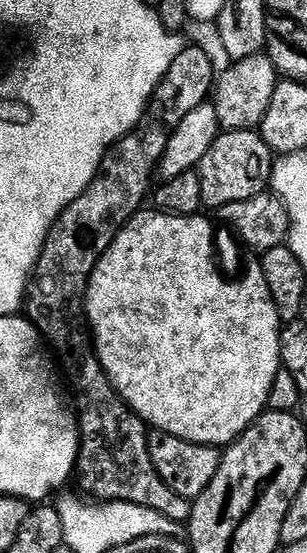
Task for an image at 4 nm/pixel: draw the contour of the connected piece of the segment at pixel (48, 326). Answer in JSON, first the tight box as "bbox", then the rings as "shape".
{"bbox":[24,47,216,523],"shape":[[[183,47],[180,55],[176,55],[172,67],[168,67],[164,79],[158,84],[154,94],[150,96],[150,104],[147,105],[146,114],[142,116],[138,128],[133,133],[129,133],[127,137],[122,137],[106,152],[92,184],[60,214],[56,223],[48,231],[42,254],[39,255],[38,264],[34,267],[29,285],[26,286],[24,302],[25,316],[38,326],[47,346],[57,354],[60,361],[60,356],[62,356],[61,364],[64,366],[65,380],[68,382],[69,388],[70,385],[74,388],[74,397],[78,400],[76,416],[80,440],[76,473],[77,477],[79,476],[78,485],[83,489],[81,492],[102,501],[136,503],[140,507],[148,507],[152,511],[160,511],[160,515],[179,523],[189,522],[191,502],[185,497],[176,495],[176,491],[172,491],[160,479],[160,475],[148,455],[146,422],[141,417],[137,417],[129,405],[123,401],[121,395],[114,390],[114,384],[110,382],[104,367],[98,362],[90,326],[84,320],[86,288],[96,263],[104,255],[104,251],[108,251],[114,236],[126,226],[127,221],[135,213],[143,208],[142,200],[145,197],[147,200],[152,189],[150,175],[153,171],[155,174],[161,157],[166,153],[170,134],[176,127],[180,127],[184,115],[196,111],[196,107],[207,104],[215,84],[216,69],[214,73],[213,59],[202,49]]]}

